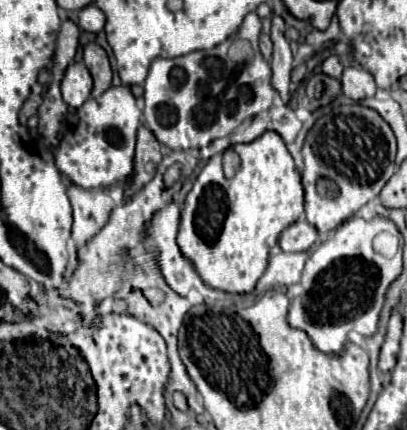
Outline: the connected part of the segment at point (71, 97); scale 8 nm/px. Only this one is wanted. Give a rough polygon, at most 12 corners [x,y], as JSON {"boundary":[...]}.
{"boundary":[[83,62],[65,70],[61,92],[71,108],[79,108],[93,90]]}

